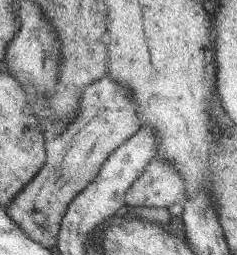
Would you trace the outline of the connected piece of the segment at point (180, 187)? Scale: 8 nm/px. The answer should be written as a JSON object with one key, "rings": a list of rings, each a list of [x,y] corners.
{"rings":[[[154,157],[145,172],[125,193],[126,206],[168,208],[171,204],[183,204],[185,183],[178,168]]]}

